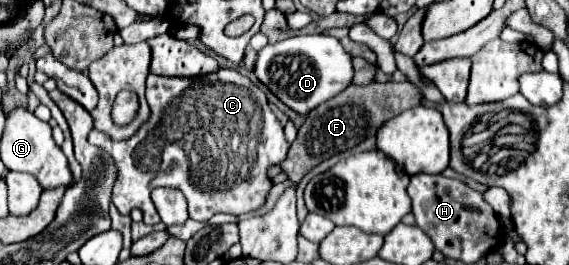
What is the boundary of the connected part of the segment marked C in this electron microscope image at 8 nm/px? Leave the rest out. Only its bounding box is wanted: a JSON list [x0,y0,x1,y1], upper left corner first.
[89,68,289,226]

